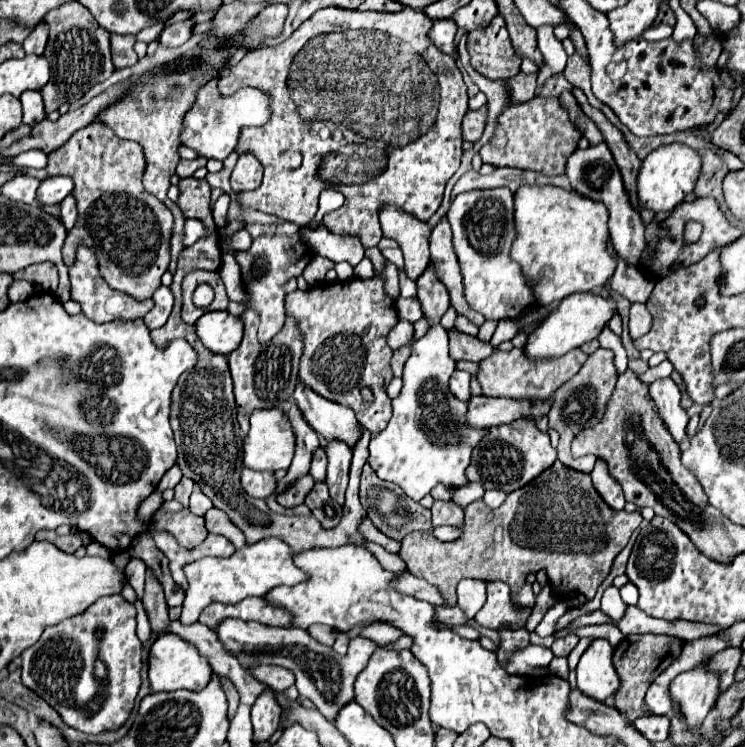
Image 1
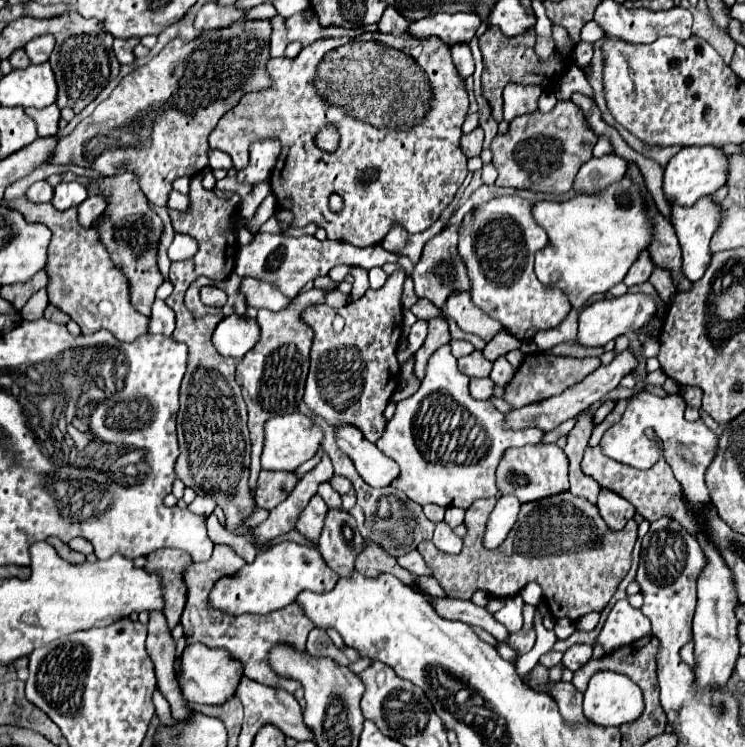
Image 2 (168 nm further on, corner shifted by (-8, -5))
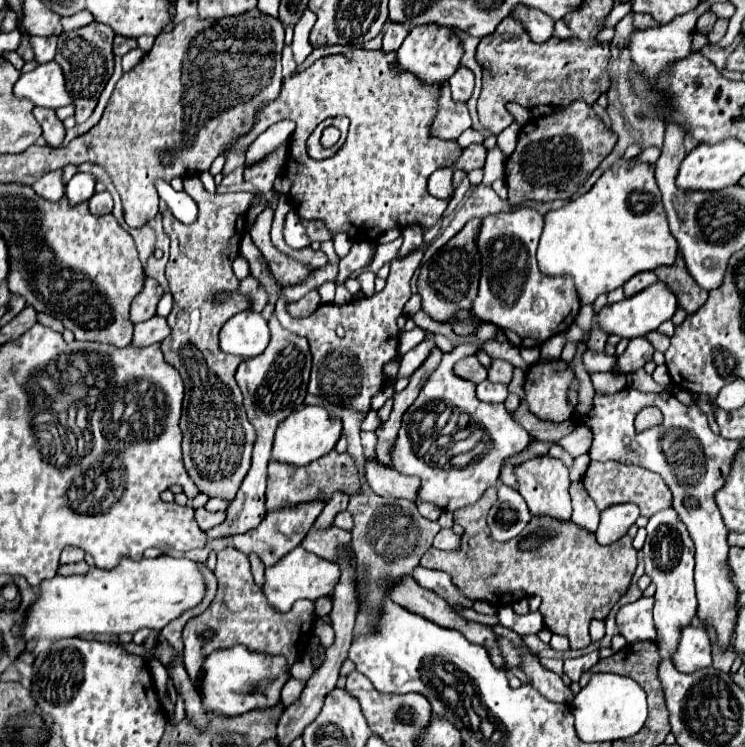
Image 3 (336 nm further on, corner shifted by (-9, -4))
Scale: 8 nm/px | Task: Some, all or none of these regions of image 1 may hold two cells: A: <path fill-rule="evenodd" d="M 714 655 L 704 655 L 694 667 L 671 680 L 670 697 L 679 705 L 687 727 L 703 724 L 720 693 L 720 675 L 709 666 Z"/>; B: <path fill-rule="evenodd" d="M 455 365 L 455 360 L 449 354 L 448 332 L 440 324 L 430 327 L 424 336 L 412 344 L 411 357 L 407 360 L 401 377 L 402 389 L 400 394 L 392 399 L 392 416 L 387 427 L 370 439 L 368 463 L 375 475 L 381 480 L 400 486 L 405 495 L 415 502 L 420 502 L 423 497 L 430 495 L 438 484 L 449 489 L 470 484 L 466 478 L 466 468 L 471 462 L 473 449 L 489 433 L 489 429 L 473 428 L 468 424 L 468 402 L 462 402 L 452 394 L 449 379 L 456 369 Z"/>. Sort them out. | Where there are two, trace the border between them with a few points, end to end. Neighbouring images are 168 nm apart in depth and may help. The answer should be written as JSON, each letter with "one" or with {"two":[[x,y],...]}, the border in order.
{"A":"one","B":"one"}

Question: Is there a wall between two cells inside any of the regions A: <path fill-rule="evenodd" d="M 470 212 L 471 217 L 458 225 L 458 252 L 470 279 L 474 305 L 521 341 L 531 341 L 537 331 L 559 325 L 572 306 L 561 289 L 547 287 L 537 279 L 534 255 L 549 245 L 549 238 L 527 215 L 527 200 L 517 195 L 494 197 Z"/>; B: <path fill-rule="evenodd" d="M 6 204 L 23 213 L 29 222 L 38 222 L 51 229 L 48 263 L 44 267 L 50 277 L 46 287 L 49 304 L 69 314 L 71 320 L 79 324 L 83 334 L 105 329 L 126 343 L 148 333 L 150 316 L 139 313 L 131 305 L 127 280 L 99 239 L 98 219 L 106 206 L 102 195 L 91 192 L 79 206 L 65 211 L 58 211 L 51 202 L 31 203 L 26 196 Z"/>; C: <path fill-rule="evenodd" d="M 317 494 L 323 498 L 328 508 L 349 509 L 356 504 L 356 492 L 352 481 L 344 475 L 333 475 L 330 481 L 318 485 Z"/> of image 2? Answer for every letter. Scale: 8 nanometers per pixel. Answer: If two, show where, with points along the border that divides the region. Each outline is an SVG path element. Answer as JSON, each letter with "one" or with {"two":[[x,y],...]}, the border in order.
{"A":"one","B":{"two":[[77,207],[76,215],[78,222],[84,227],[88,227],[97,220]]},"C":{"two":[[330,481],[329,483],[338,492],[342,507]]}}

